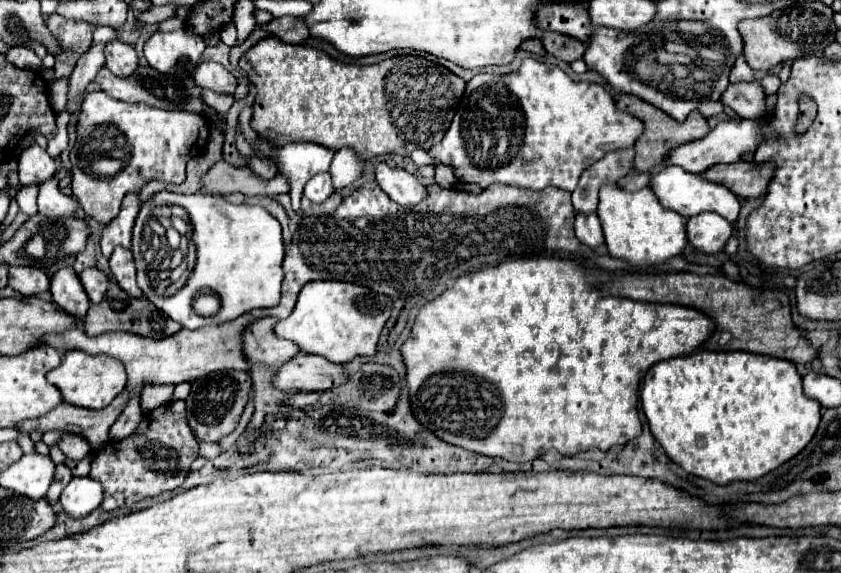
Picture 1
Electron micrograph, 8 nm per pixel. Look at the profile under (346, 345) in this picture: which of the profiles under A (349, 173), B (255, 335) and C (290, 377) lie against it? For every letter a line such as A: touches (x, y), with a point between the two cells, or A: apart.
A: apart
B: touches (284, 338)
C: touches (323, 356)

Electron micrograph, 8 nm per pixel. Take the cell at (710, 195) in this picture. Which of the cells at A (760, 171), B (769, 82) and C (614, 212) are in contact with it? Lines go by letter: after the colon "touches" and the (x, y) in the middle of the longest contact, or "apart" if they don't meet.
A: touches (722, 185)
B: apart
C: touches (664, 206)

